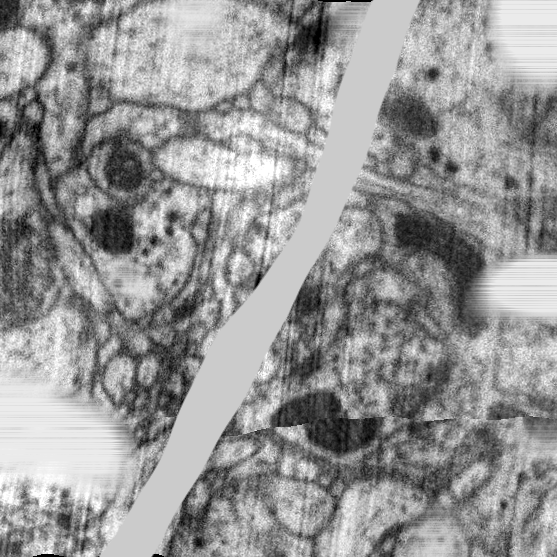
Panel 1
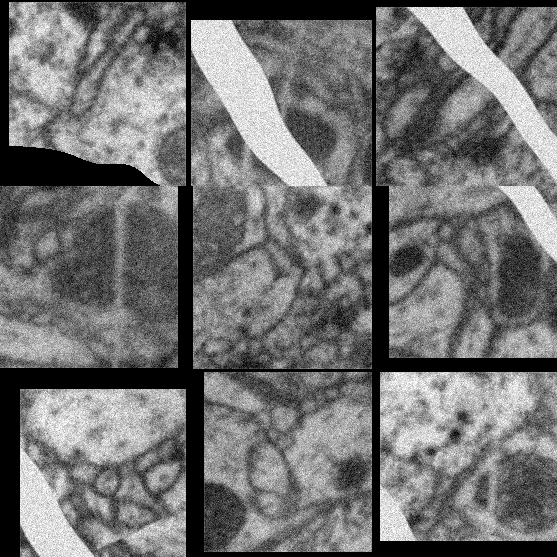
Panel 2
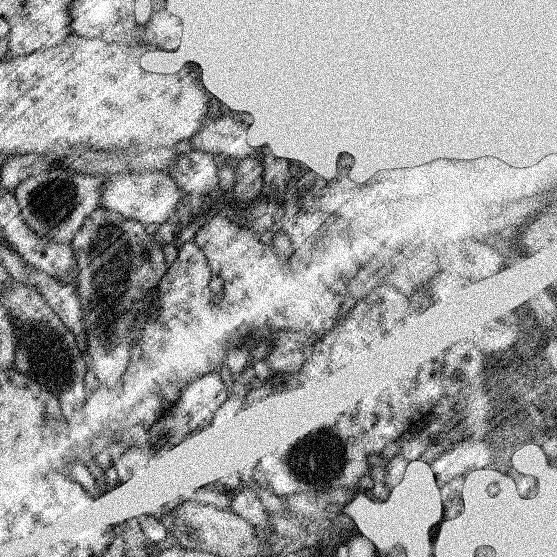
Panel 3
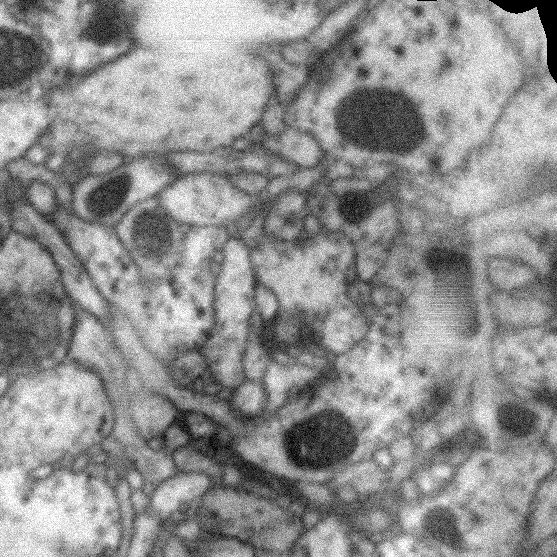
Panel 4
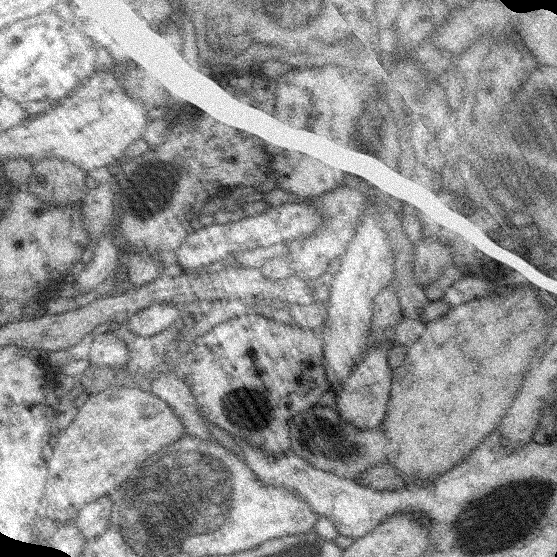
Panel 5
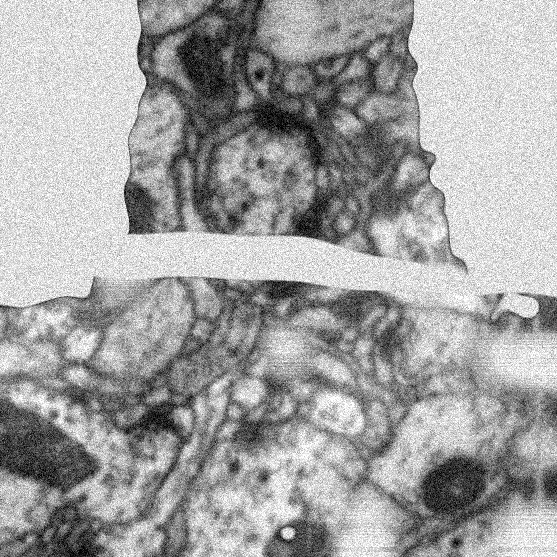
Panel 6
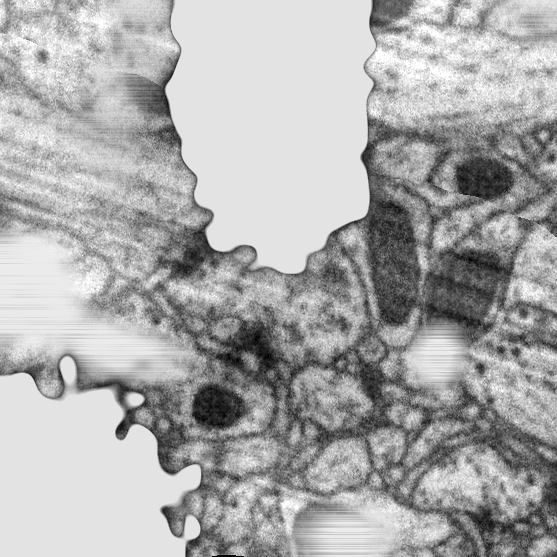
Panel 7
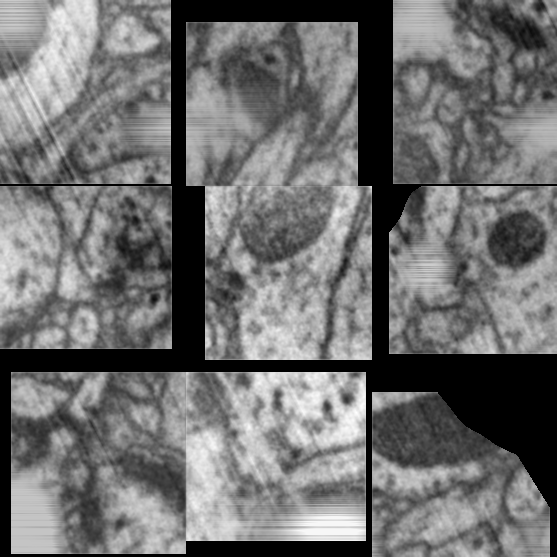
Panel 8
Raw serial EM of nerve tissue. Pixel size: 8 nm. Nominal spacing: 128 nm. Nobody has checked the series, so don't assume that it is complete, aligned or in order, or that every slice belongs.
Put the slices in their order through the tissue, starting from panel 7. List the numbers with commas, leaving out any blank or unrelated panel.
7, 3, 4, 1, 5, 2, 6, 8

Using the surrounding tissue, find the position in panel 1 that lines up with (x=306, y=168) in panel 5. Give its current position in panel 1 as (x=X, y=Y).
(x=386, y=282)

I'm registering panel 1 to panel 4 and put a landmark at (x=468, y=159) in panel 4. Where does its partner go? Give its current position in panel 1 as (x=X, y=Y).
(x=481, y=154)

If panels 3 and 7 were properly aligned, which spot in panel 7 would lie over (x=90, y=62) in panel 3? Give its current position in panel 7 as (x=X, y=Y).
(x=419, y=41)

